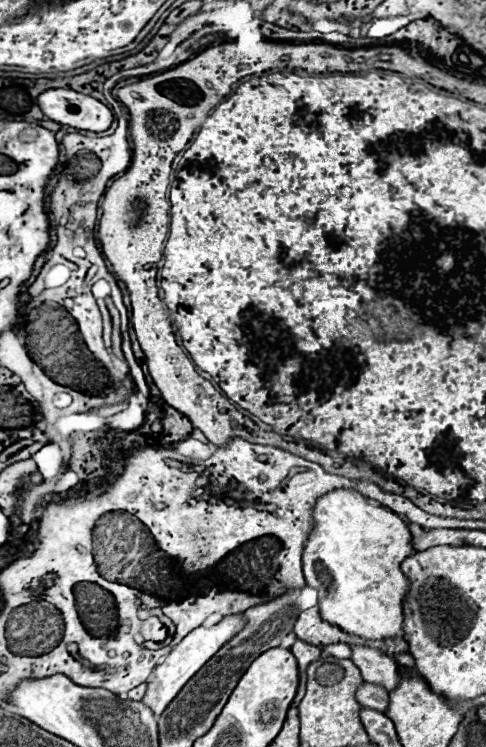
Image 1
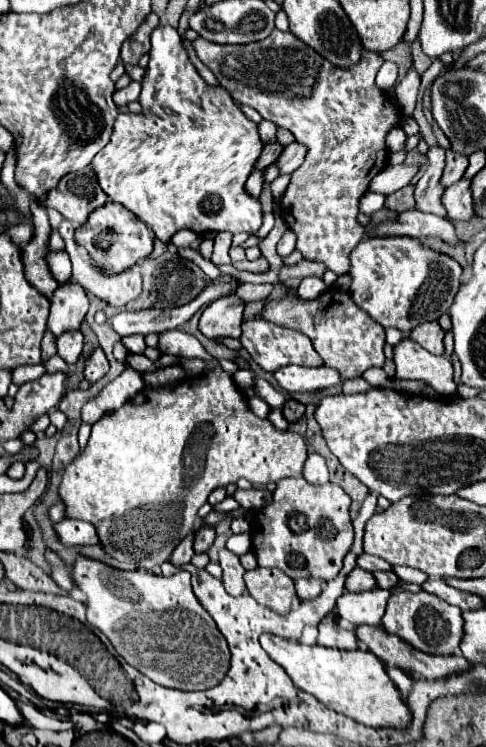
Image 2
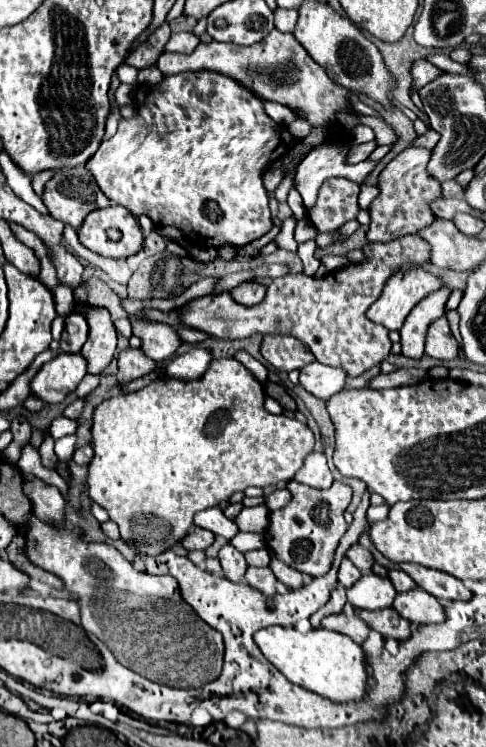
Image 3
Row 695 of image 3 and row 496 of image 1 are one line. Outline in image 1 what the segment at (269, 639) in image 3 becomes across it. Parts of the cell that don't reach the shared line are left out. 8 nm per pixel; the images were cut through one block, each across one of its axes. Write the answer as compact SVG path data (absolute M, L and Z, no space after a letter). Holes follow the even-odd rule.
M336 488L322 494L312 506L312 532L308 534L302 566L306 584L318 590L320 614L326 622L336 624L348 634L362 636L366 640L384 640L384 638L402 638L402 600L408 590L406 576L400 570L400 564L408 554L416 554L412 548L412 534L406 528L404 520L398 518L392 510L378 506L356 490Z

